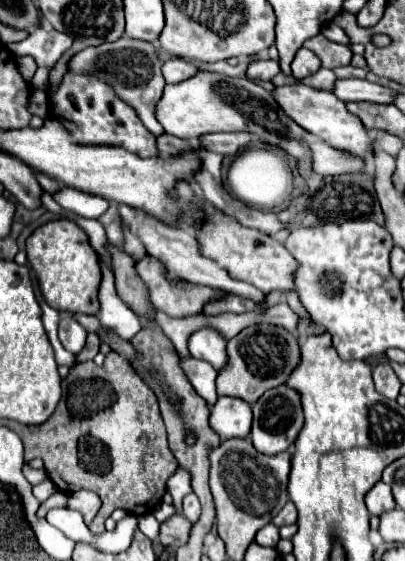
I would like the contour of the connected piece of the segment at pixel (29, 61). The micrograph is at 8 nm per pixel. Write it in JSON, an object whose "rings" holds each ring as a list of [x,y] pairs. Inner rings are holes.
{"rings":[[[20,56],[18,58],[18,72],[22,74],[22,78],[30,84],[32,82],[32,76],[36,72],[36,62],[32,56]]]}

